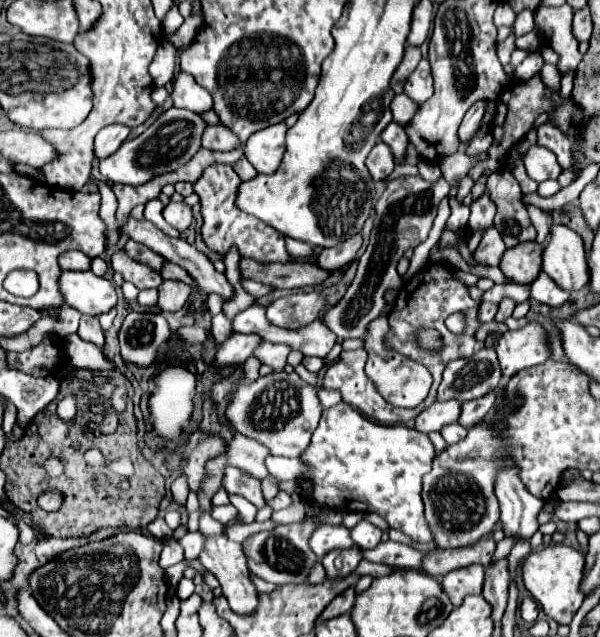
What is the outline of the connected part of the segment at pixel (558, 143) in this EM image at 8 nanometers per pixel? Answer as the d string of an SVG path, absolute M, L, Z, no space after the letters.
M546 123L538 127L538 145L550 149L556 157L562 169L570 169L574 165L574 151L572 151L572 139L568 139L558 127L552 123Z

